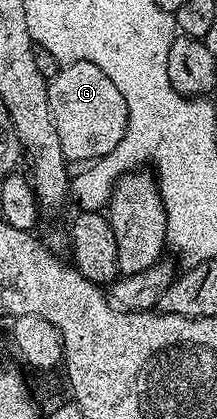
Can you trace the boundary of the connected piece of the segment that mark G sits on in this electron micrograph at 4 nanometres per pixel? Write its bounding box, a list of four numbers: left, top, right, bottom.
[47,61,129,162]

